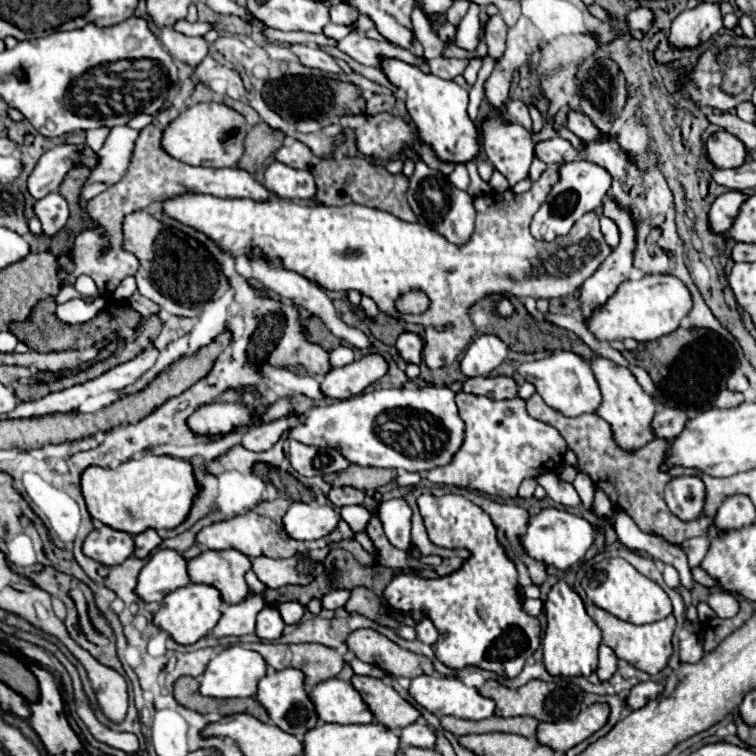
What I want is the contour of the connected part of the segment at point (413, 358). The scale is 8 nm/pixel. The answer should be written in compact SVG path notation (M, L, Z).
M404 331L398 337L398 343L396 343L396 349L404 357L404 361L406 363L416 363L416 365L420 365L420 361L422 361L422 347L424 347L422 337L412 333L412 331Z

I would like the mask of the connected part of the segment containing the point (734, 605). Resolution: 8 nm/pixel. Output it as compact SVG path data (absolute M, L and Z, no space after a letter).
M714 589L708 597L708 605L714 609L714 613L722 619L726 617L734 617L738 613L738 601L732 593L722 591L722 589Z

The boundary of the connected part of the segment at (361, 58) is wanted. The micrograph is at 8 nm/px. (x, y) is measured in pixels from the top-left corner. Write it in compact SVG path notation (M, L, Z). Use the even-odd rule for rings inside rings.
M350 33L338 43L338 49L350 55L354 61L372 67L380 67L380 59L404 59L404 63L412 63L416 67L424 63L424 57L414 55L412 49L398 47L390 41L368 39L364 33Z

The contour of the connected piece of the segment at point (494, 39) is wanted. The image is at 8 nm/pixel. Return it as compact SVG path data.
M500 13L492 15L486 23L486 43L488 43L488 55L492 57L500 57L504 53L504 47L506 47L506 23L502 19Z

